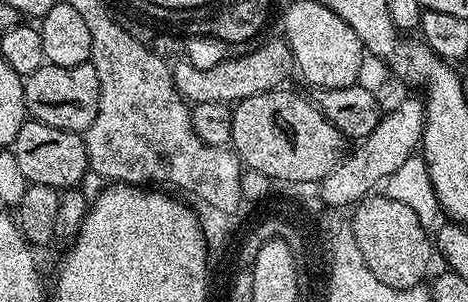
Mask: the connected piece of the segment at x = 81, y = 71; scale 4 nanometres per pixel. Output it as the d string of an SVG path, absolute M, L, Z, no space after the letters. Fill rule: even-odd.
M44 62L40 68L33 70L33 74L29 74L23 81L23 93L25 94L25 102L27 103L27 115L32 120L40 120L49 126L57 126L57 130L69 130L70 132L84 133L89 126L93 126L93 118L97 118L97 110L99 109L99 83L97 82L97 70L89 62L81 66L57 66L56 64L48 64Z

